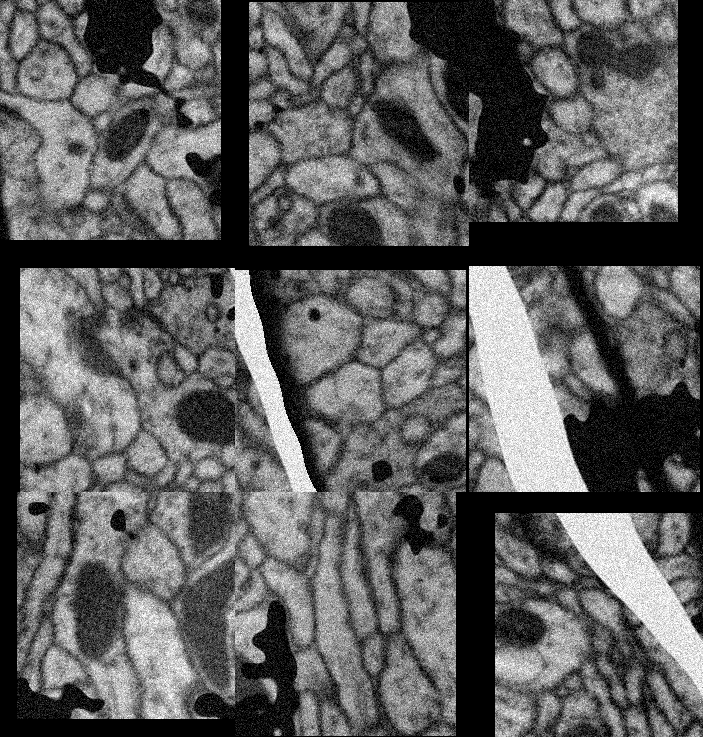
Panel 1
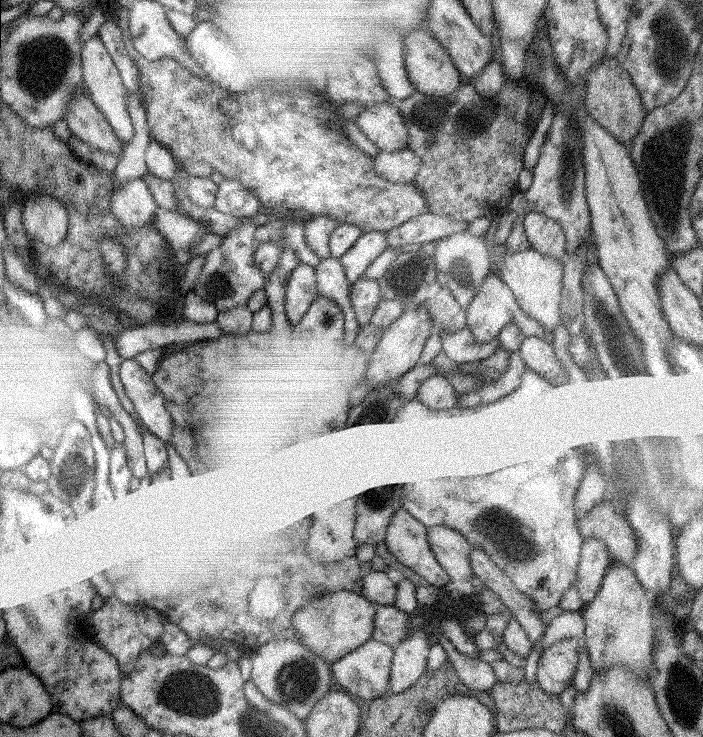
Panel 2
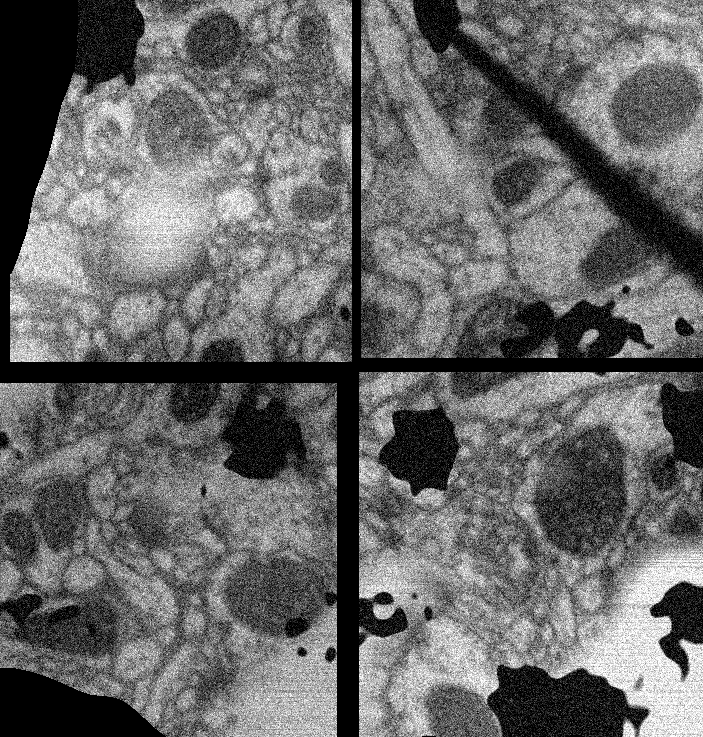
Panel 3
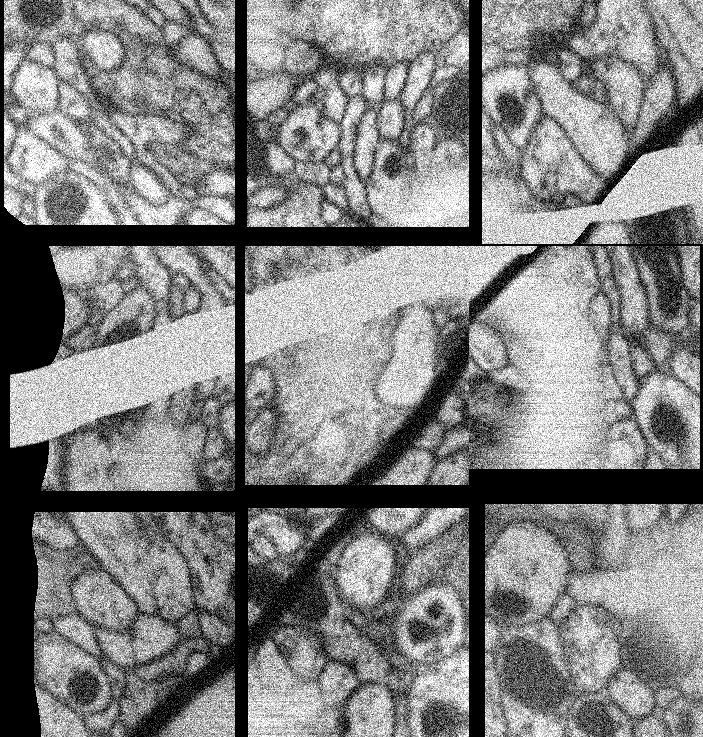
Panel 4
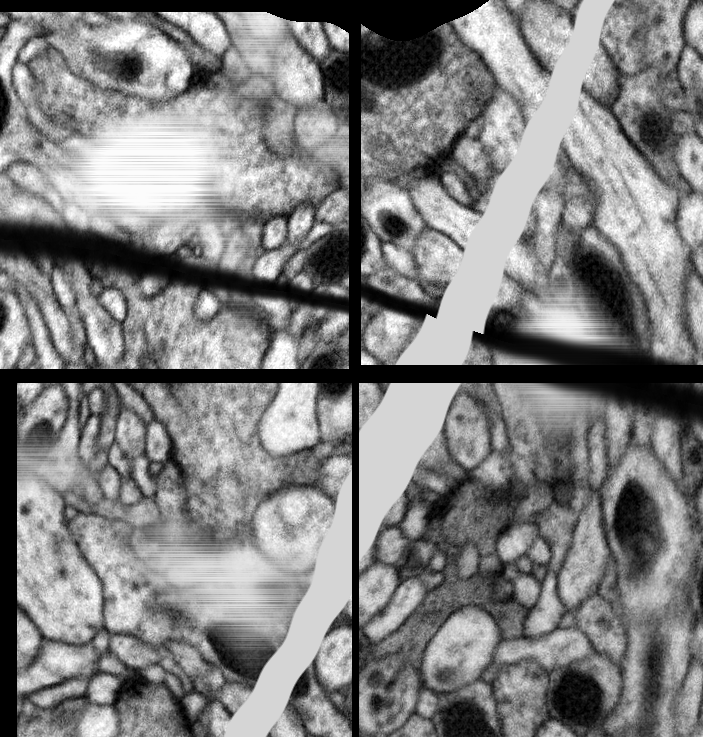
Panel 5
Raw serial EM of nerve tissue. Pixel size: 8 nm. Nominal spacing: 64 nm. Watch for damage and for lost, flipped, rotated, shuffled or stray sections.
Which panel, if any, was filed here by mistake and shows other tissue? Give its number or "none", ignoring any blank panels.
3

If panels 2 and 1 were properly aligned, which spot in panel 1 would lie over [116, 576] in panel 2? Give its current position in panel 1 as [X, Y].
[108, 284]

